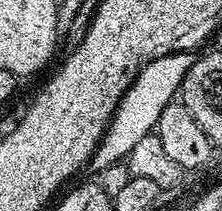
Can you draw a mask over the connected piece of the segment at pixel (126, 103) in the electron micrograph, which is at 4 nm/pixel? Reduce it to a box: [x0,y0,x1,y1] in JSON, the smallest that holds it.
[89,51,198,173]

